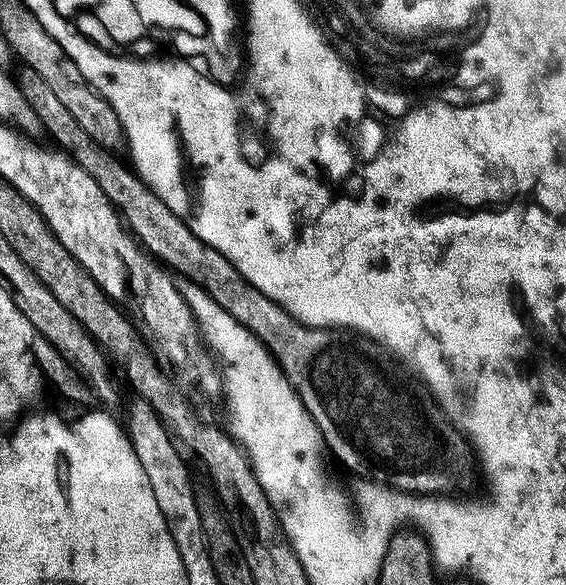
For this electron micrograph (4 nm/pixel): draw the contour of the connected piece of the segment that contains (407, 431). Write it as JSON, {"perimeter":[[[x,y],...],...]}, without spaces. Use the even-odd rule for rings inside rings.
{"perimeter":[[[24,68],[21,73],[18,76],[20,89],[26,102],[34,106],[34,114],[40,120],[43,131],[49,132],[61,144],[57,145],[80,164],[82,170],[86,170],[86,174],[90,174],[90,178],[98,182],[98,186],[102,186],[102,194],[106,194],[108,201],[116,207],[128,231],[136,237],[149,256],[177,277],[199,285],[214,300],[220,312],[230,314],[235,323],[241,324],[247,332],[252,332],[257,341],[271,352],[273,361],[280,365],[283,379],[288,381],[289,388],[296,391],[296,397],[304,403],[306,410],[314,418],[327,451],[329,448],[357,478],[363,478],[365,474],[372,474],[372,479],[375,476],[388,476],[388,483],[394,482],[397,491],[409,494],[456,494],[472,472],[474,452],[464,433],[448,419],[448,413],[437,404],[435,396],[423,379],[417,378],[411,371],[404,373],[400,369],[403,368],[402,362],[392,358],[391,350],[366,333],[357,338],[342,334],[340,328],[298,326],[287,310],[249,284],[232,261],[209,244],[203,244],[200,237],[193,234],[191,223],[178,218],[170,210],[167,199],[149,190],[148,185],[127,163],[122,164],[112,157],[115,155],[99,148],[86,134],[86,130],[82,130],[78,122],[74,122],[70,110],[66,110],[66,106],[58,102],[57,96],[50,91],[50,86],[46,86],[46,82],[42,82],[42,78],[38,78],[32,68]]]}

